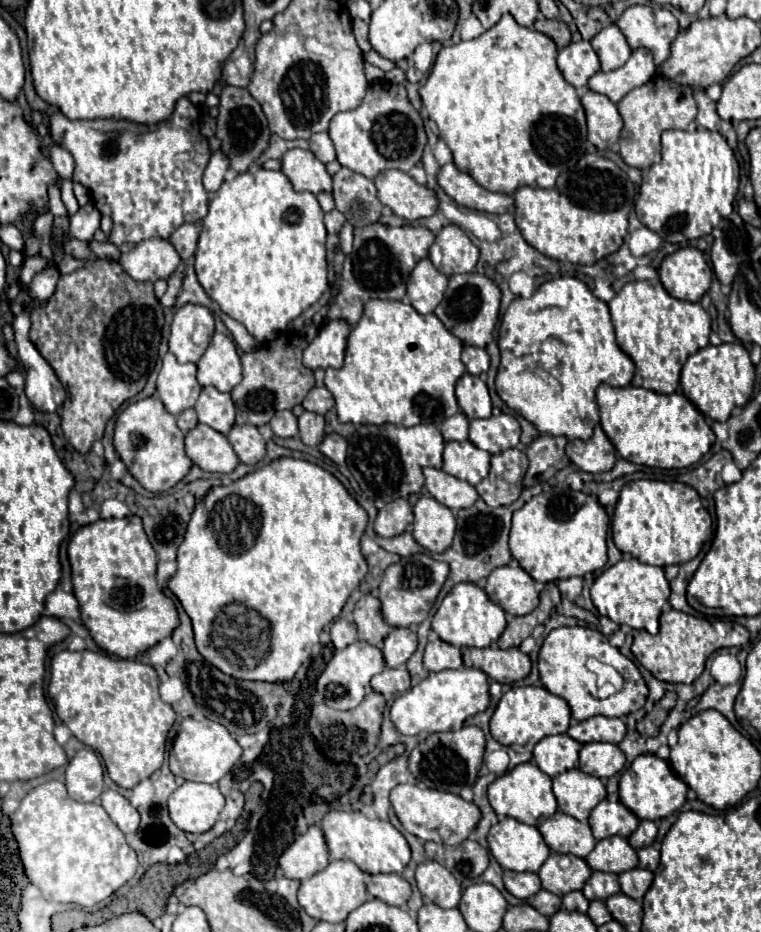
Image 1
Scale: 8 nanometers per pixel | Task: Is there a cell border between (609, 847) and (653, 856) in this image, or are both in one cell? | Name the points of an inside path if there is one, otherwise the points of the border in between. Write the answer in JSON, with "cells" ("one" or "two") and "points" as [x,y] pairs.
{"cells":"two","points":[[637,851],[639,860],[638,867]]}

